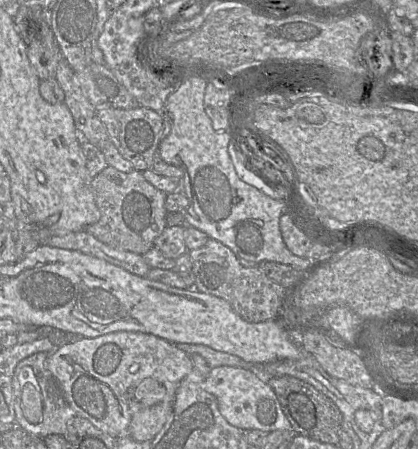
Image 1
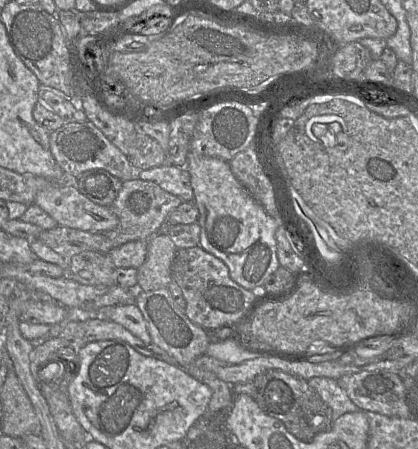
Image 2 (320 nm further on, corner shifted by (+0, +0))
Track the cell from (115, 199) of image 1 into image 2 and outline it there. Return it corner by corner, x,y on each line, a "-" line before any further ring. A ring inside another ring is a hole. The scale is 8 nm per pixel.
142,179
125,181
117,198
110,206
119,219
119,225
116,229
102,232
102,234
112,242
112,249
129,241
148,240
156,234
168,215
182,202
180,197
163,190
155,182

